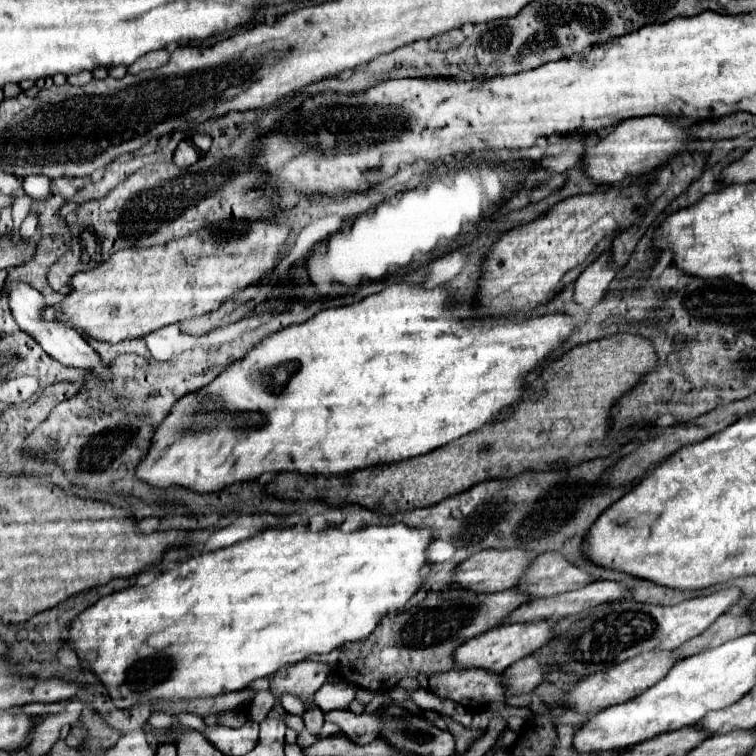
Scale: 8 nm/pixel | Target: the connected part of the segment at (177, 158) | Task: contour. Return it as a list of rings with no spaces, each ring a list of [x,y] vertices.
[[[181,141],[181,143],[177,145],[175,153],[173,153],[173,163],[175,163],[177,167],[189,167],[189,165],[197,163],[197,159],[199,159],[197,149],[195,149],[191,143],[187,143],[187,141]]]

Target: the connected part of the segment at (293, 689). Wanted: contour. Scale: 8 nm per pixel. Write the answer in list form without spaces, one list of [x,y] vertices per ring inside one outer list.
[[[305,659],[291,665],[287,671],[275,673],[271,677],[269,689],[275,695],[275,701],[279,701],[283,693],[291,693],[305,701],[311,699],[313,693],[327,681],[329,673],[331,673],[329,665]]]

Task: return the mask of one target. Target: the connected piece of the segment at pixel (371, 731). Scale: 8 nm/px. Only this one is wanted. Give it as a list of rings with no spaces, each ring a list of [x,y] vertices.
[[[329,711],[325,713],[325,721],[337,723],[345,737],[357,745],[367,745],[377,739],[377,731],[381,727],[381,717],[377,711],[355,715],[351,711]]]

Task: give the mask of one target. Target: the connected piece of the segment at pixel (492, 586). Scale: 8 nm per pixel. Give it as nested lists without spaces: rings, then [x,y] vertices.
[[[487,549],[481,553],[471,555],[469,559],[461,561],[455,567],[453,573],[453,587],[457,589],[473,589],[475,593],[495,593],[495,591],[505,591],[517,585],[519,577],[523,571],[529,567],[529,563],[535,559],[535,553],[527,553],[521,549],[509,549],[509,551],[499,551],[499,549]]]

